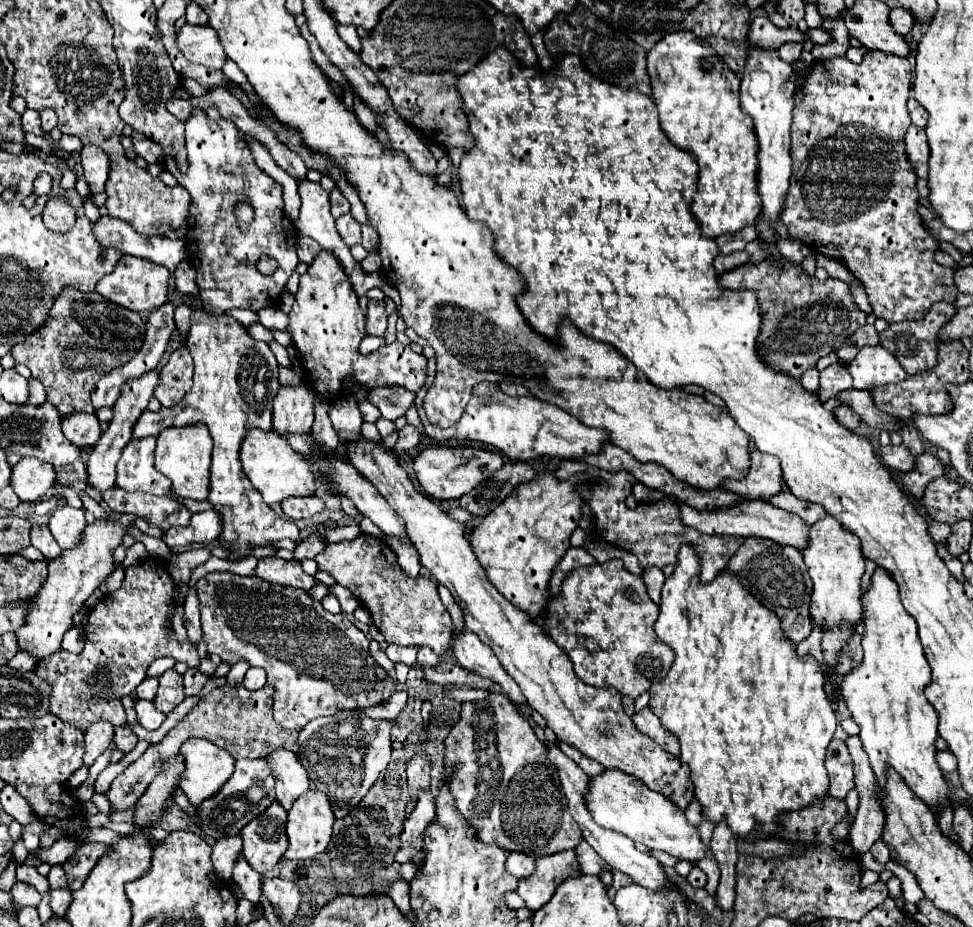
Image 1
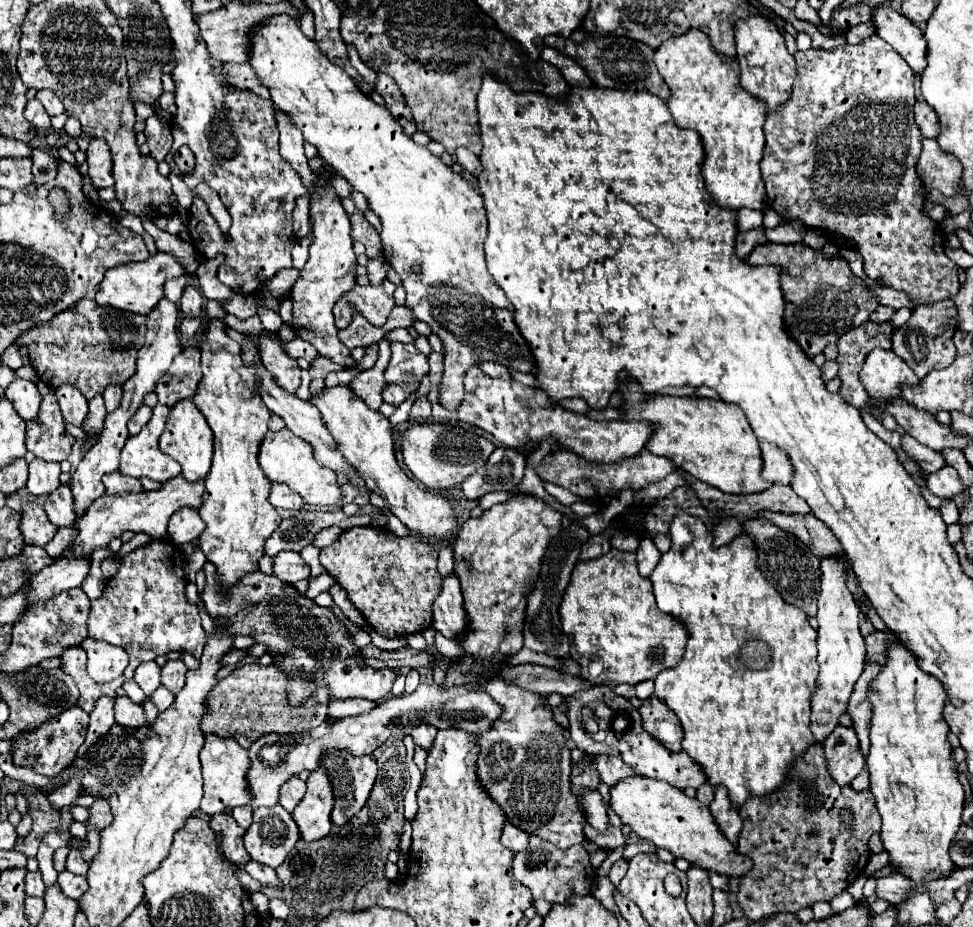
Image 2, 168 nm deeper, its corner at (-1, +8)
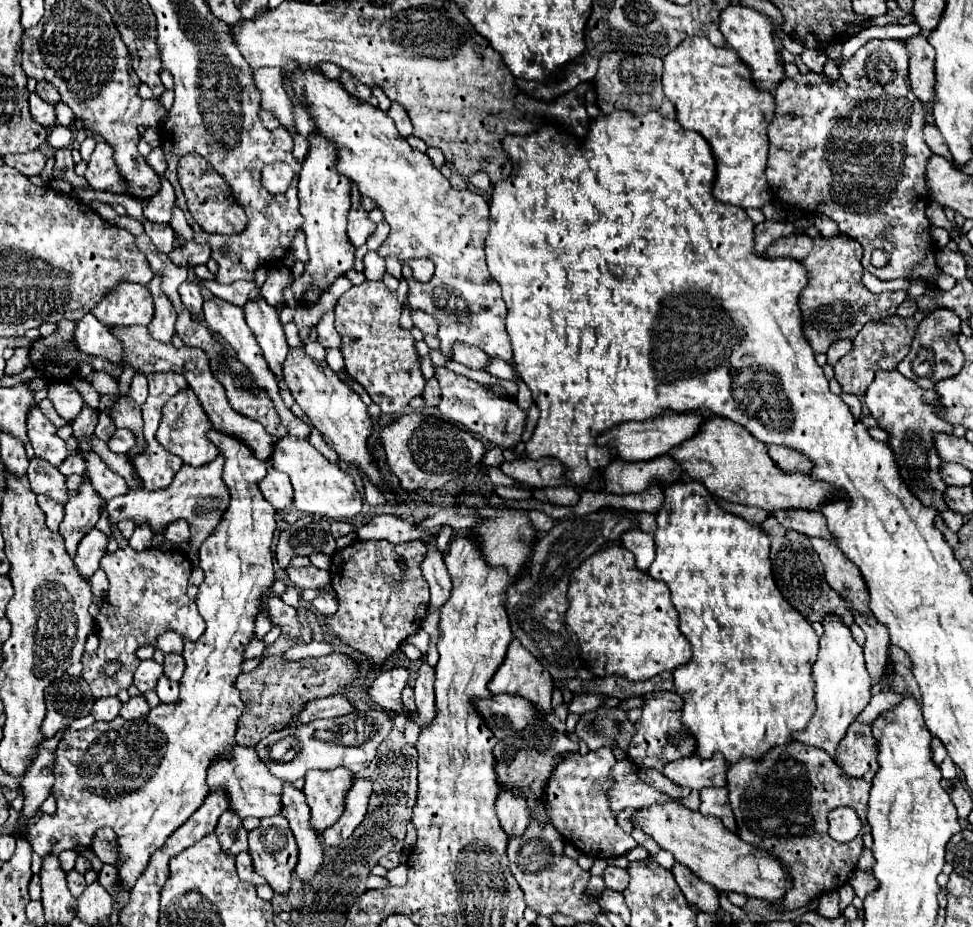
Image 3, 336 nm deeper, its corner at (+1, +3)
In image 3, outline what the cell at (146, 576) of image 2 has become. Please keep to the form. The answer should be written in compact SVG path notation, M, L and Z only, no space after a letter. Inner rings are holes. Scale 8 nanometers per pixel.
M126 547L118 549L116 553L106 553L100 559L100 567L110 581L108 595L100 607L100 613L96 615L100 647L94 653L82 655L84 669L80 675L96 699L118 695L120 689L128 689L132 685L132 675L140 665L140 659L136 657L138 647L156 647L158 637L166 631L180 633L186 641L194 643L206 629L196 603L186 595L192 563L182 551L156 547L134 551L132 547ZM110 659L120 661L122 669L114 677L102 677L100 667Z

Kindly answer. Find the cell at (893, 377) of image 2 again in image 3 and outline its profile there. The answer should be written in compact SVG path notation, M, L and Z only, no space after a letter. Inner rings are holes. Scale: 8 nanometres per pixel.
M876 371L872 385L866 391L864 403L870 415L878 421L878 425L890 433L888 445L896 455L896 463L900 467L900 475L906 481L908 489L922 501L926 507L934 507L936 511L946 511L948 505L942 501L942 489L946 489L944 481L938 477L940 457L934 449L934 433L952 433L952 425L942 421L938 413L934 413L932 403L938 401L936 391L926 391L918 387L914 381L894 371Z

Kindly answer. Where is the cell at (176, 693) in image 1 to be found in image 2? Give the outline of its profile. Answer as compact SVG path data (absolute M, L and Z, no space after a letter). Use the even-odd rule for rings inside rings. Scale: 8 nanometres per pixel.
M168 660L162 666L162 684L174 694L180 692L180 688L184 686L184 680L186 680L186 666L182 660Z

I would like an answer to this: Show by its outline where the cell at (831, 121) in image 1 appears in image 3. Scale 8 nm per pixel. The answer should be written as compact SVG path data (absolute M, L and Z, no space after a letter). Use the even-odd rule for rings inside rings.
M894 39L868 41L850 59L840 63L838 79L816 71L786 77L774 91L774 103L776 113L768 129L770 153L766 179L776 201L820 213L836 221L840 233L862 245L862 265L878 279L920 279L926 285L936 287L934 279L940 273L934 251L936 243L930 237L930 221L924 215L928 205L924 167L932 151L922 137L922 125L926 125L924 107L910 89L906 49L902 49L902 43ZM874 249L882 249L890 255L890 261L884 267L874 267L870 263Z

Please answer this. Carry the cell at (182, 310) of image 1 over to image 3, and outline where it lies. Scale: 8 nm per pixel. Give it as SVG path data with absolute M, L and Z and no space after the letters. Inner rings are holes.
M184 281L180 287L178 287L178 291L180 291L180 297L182 297L182 303L184 303L184 307L194 315L194 317L198 317L200 313L202 313L202 295L200 295L200 289L194 285L194 283L190 283L190 281Z

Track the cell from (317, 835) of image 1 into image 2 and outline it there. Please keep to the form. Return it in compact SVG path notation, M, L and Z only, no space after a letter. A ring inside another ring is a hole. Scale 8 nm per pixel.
M324 768L312 772L306 784L308 784L306 796L296 806L292 818L300 828L302 840L314 842L328 836L328 832L332 830L330 812L334 808L334 794L332 794L332 784L328 780L328 772L324 772Z

